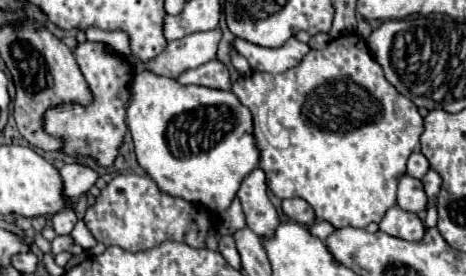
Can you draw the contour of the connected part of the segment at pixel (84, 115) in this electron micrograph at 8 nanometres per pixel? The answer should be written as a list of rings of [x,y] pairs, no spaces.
[[[83,41],[73,49],[77,65],[89,85],[93,101],[87,105],[61,103],[53,105],[43,115],[43,131],[61,139],[61,153],[71,157],[91,157],[99,167],[111,167],[121,151],[127,133],[127,107],[131,101],[131,83],[135,67],[115,51],[109,51],[107,43]]]

